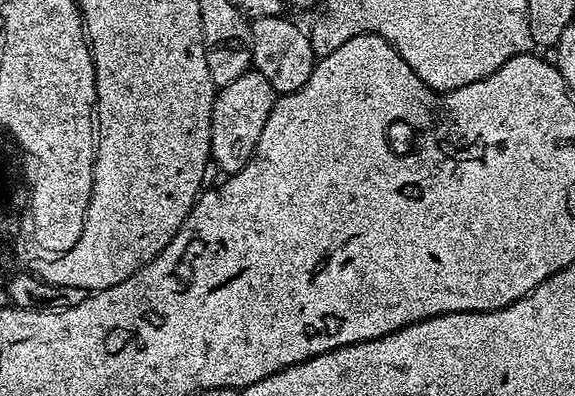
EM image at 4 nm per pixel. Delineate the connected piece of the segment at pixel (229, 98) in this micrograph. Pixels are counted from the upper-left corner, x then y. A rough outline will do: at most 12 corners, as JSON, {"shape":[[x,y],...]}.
{"shape":[[253,68],[215,93],[210,156],[223,175],[252,160],[275,101]]}

